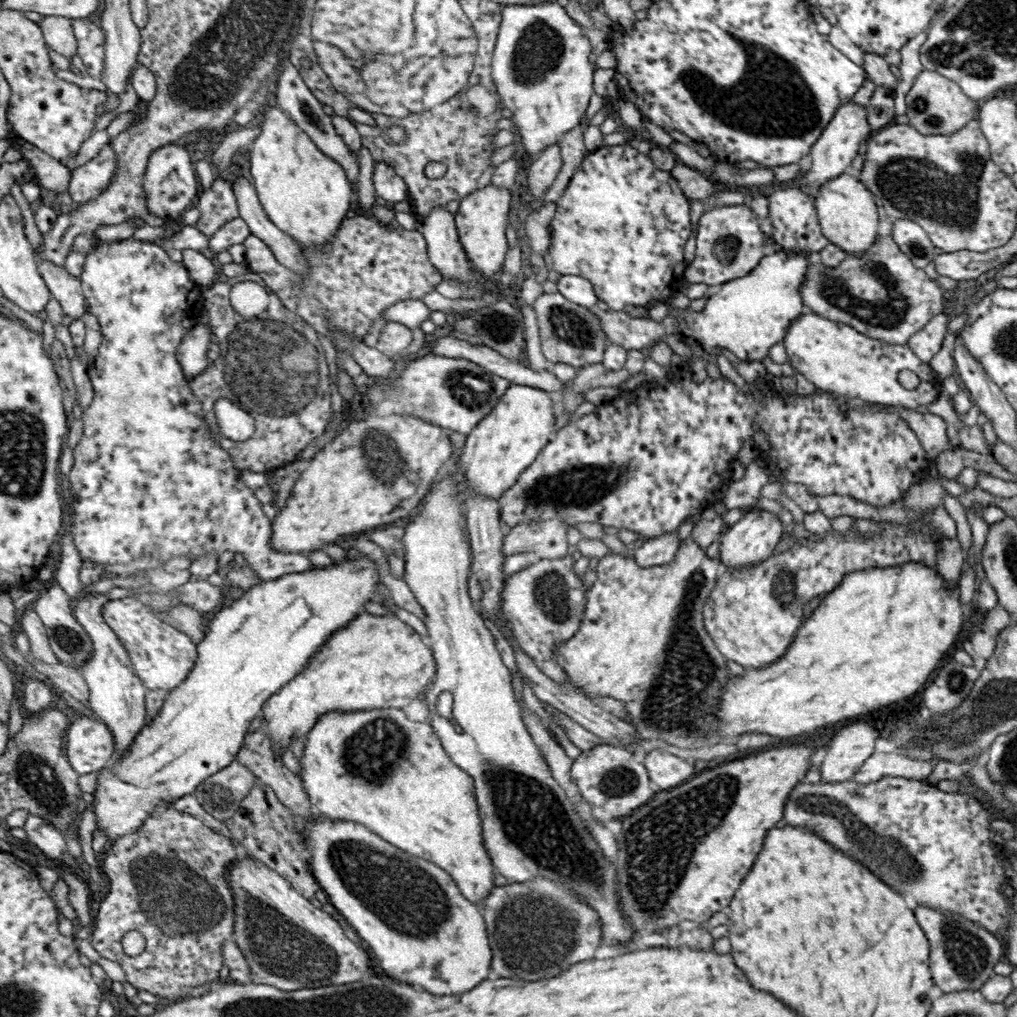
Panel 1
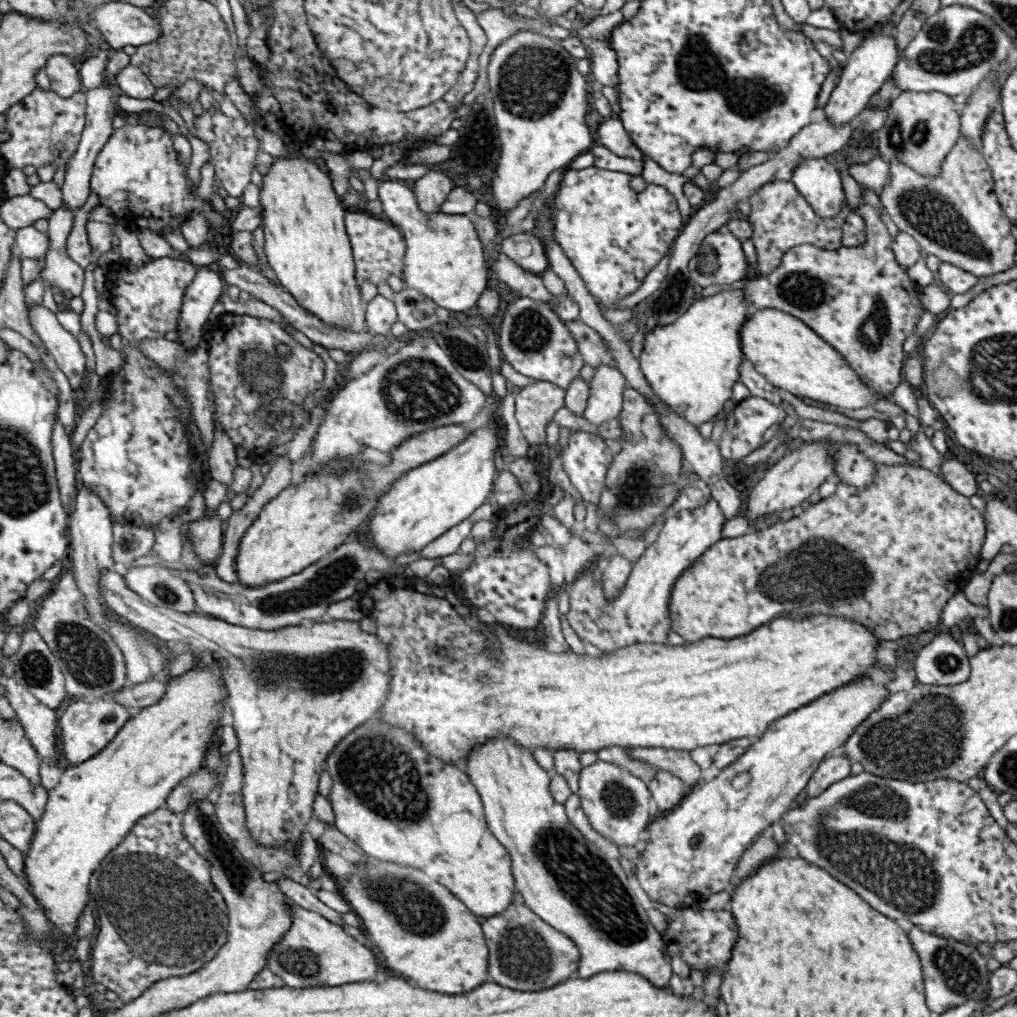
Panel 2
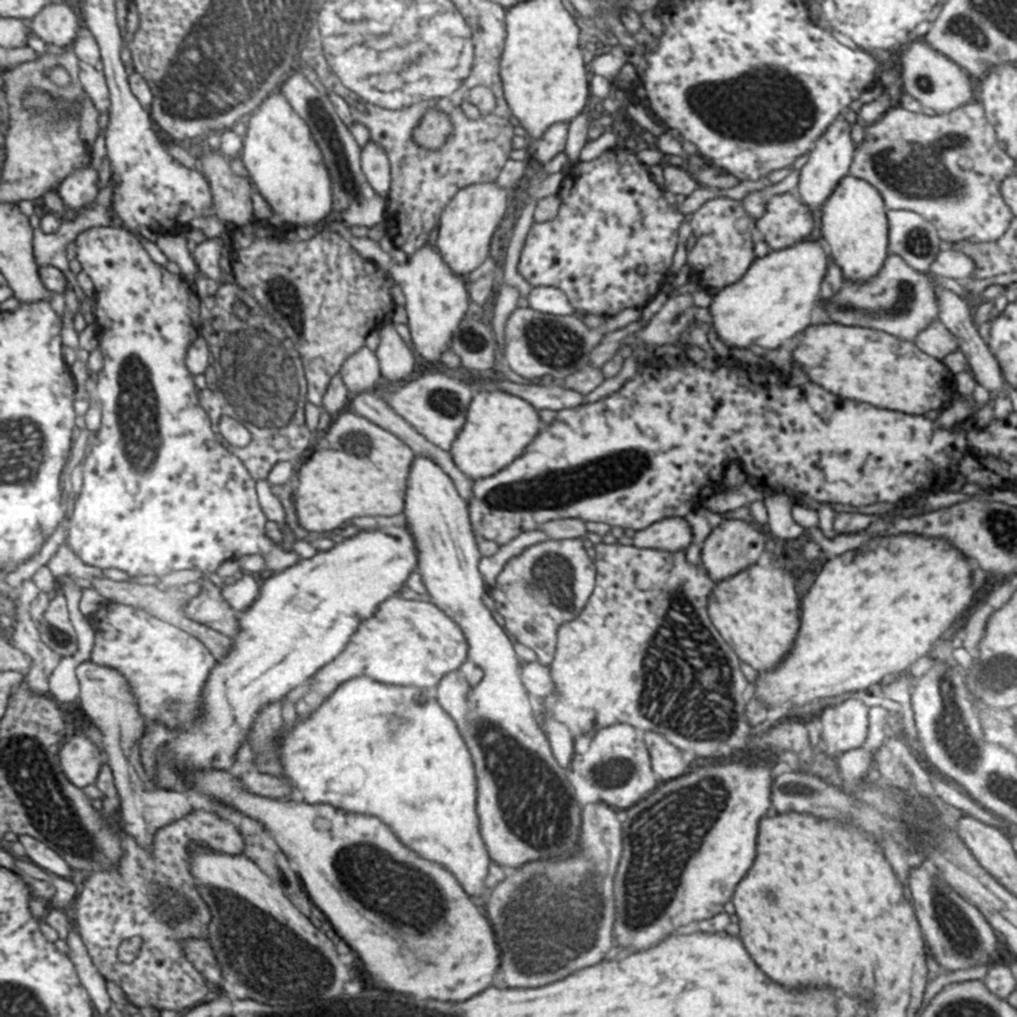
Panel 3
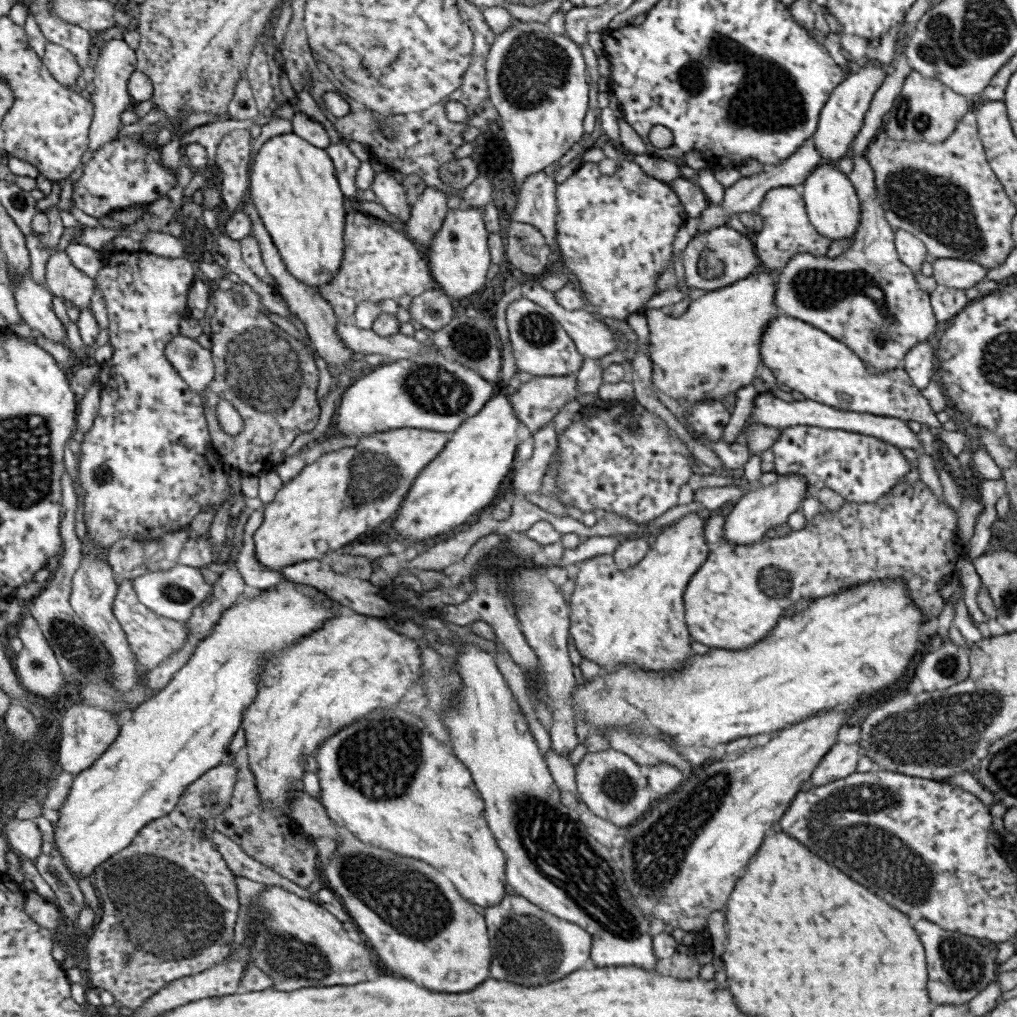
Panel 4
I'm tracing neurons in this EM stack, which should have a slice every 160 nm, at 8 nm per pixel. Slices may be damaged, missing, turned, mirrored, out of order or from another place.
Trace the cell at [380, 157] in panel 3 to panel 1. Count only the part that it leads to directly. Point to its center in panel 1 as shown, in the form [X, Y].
[391, 186]

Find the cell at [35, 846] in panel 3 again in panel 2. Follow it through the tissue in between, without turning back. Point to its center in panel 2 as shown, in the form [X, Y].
[18, 826]

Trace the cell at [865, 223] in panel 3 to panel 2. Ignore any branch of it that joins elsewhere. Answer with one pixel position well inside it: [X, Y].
[818, 182]

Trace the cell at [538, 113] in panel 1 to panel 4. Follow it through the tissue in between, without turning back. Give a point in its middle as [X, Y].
[535, 79]

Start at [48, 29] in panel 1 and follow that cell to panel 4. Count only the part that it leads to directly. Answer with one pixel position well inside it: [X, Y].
[62, 64]

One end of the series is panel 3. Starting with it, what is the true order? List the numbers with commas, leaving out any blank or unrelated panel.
3, 1, 4, 2

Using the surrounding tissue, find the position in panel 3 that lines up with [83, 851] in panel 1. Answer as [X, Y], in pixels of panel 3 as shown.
[71, 861]

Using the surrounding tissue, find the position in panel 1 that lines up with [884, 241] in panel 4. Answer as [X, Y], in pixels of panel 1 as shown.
[887, 236]

